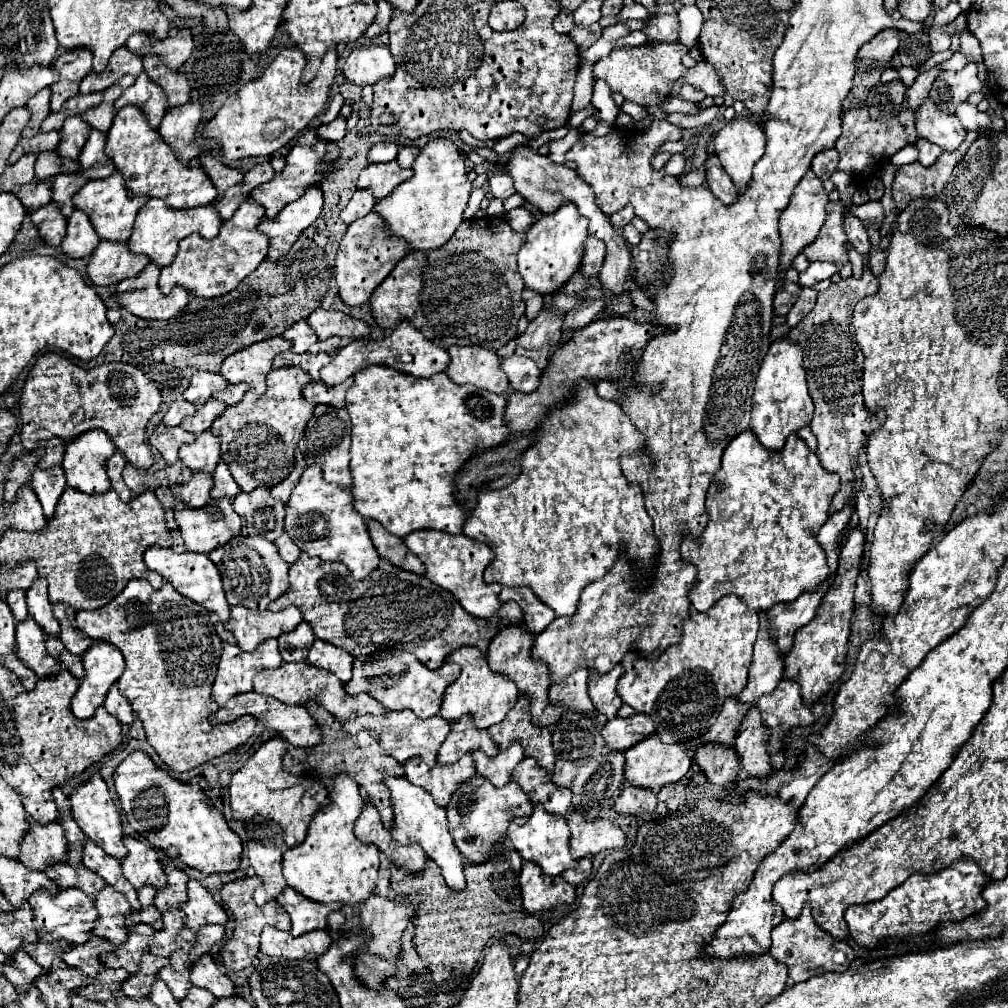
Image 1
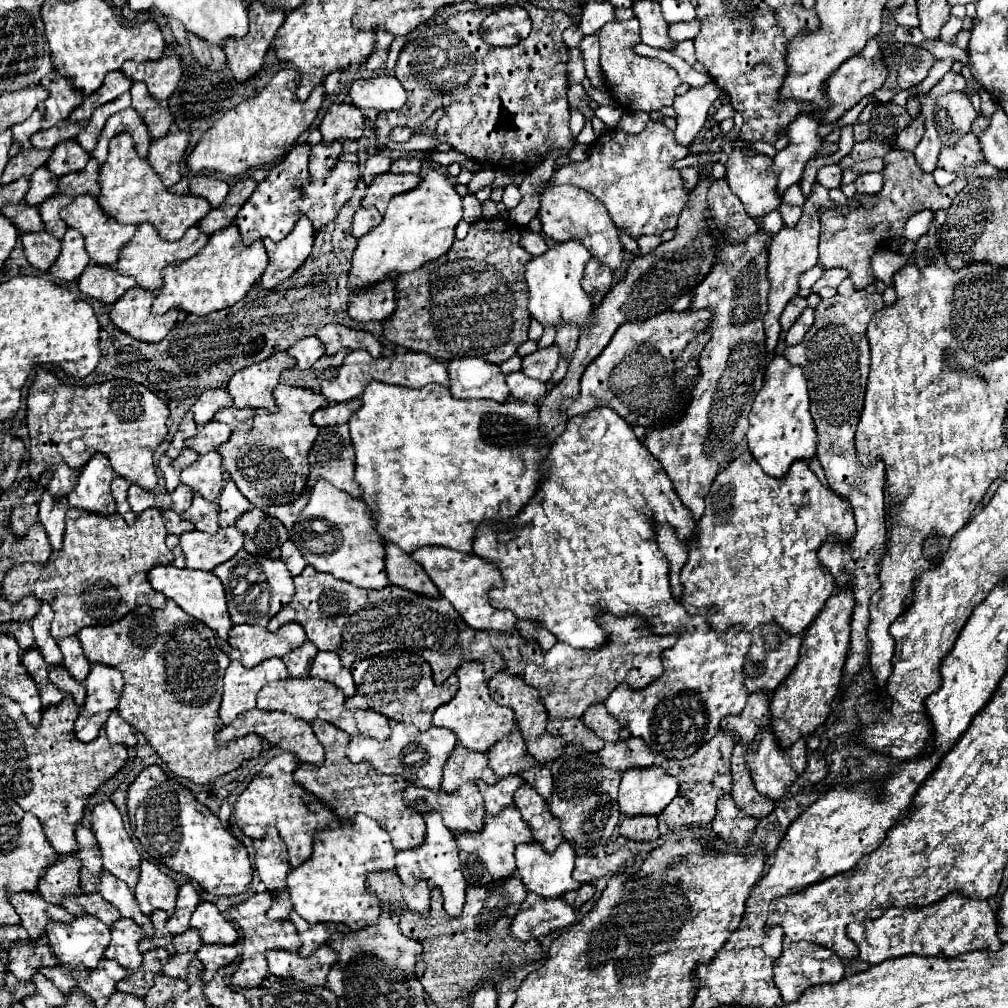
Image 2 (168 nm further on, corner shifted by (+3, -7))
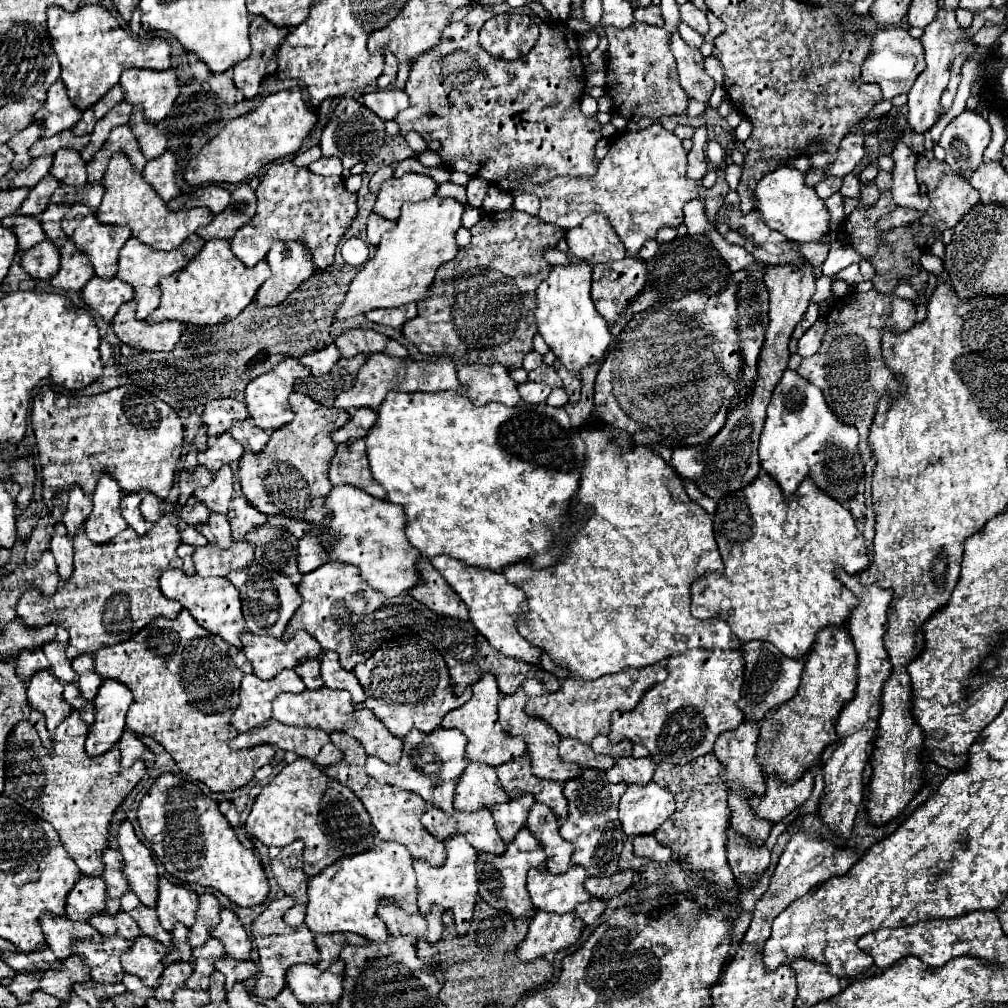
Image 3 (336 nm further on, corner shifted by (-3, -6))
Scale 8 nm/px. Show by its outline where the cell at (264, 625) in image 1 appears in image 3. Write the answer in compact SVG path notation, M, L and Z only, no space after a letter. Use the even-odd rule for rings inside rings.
M302 630L288 642L248 632L242 634L242 646L242 652L254 666L254 674L262 680L270 680L278 672L296 668L302 660L318 658L324 652L322 646L318 646L318 640Z

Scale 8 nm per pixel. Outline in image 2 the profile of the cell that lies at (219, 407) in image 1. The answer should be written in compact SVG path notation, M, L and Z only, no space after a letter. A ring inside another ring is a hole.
M208 421L206 425L198 425L198 433L184 441L186 447L194 449L196 453L208 453L212 449L218 449L232 433L232 427L220 421Z

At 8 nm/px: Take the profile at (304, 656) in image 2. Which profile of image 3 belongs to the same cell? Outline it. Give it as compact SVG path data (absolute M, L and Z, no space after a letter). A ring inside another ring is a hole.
M306 660L306 662L302 662L294 670L304 680L304 684L306 684L308 690L318 690L318 688L324 686L324 682L320 678L320 660Z

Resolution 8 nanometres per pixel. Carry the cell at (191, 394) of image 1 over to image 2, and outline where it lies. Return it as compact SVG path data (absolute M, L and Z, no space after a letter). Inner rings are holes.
M208 389L198 397L198 401L190 407L190 411L194 415L194 421L202 425L202 423L208 423L218 409L224 409L230 405L232 405L232 397L226 389Z

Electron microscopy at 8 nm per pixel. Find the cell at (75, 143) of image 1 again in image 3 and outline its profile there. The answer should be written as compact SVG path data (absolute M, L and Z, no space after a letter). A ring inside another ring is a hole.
M58 150L54 154L54 164L50 168L50 174L58 182L68 186L80 188L86 184L86 164L74 150Z

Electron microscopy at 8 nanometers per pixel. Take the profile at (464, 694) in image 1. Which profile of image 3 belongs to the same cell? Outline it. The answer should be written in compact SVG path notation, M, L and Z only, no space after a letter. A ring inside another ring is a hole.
M484 674L484 678L472 686L472 692L474 692L472 698L464 706L460 706L460 708L456 708L444 716L442 728L456 728L456 730L466 734L466 738L468 738L466 758L472 762L482 762L482 764L496 768L500 764L506 764L510 760L520 758L526 752L526 744L518 736L510 738L498 722L500 690L498 690L496 678L492 674Z

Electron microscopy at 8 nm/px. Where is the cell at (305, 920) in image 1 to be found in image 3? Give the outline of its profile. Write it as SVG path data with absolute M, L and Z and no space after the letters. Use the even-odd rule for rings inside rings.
M318 934L316 946L320 950L320 970L328 970L340 956L342 946L346 944L346 934Z

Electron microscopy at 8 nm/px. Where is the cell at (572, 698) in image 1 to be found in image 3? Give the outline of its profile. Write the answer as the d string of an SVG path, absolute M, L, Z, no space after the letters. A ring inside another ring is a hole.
M562 738L560 758L564 762L574 762L582 768L594 768L594 770L608 770L610 766L614 766L614 758L600 756L590 746L576 742L574 738Z

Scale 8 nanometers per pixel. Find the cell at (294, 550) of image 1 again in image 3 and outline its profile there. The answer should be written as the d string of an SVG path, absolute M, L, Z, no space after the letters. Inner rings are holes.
M306 534L298 544L298 570L300 574L308 574L316 570L318 566L326 564L330 556L326 554L326 548L318 542L314 534Z

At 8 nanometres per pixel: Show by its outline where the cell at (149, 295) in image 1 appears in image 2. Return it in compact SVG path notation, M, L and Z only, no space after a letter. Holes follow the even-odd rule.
M126 293L124 297L120 297L110 309L110 321L138 341L158 343L176 323L180 309L172 309L164 315L152 315L150 305L142 295L144 293L136 293L136 297L132 297L130 293Z

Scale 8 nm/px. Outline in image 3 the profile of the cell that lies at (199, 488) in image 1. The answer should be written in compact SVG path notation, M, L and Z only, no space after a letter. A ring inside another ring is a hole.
M210 514L210 520L206 524L200 524L196 526L202 536L210 542L210 544L216 544L220 548L230 548L230 544L234 542L232 540L232 534L230 534L230 524L228 524L228 518L222 516L222 514Z

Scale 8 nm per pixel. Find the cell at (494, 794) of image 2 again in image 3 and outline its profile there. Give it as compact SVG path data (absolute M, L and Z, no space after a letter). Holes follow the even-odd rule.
M530 794L514 798L506 804L492 806L492 816L496 820L498 834L506 844L512 842L514 834L518 834L518 830L522 830L526 826L530 806L534 806L534 796L530 796Z

